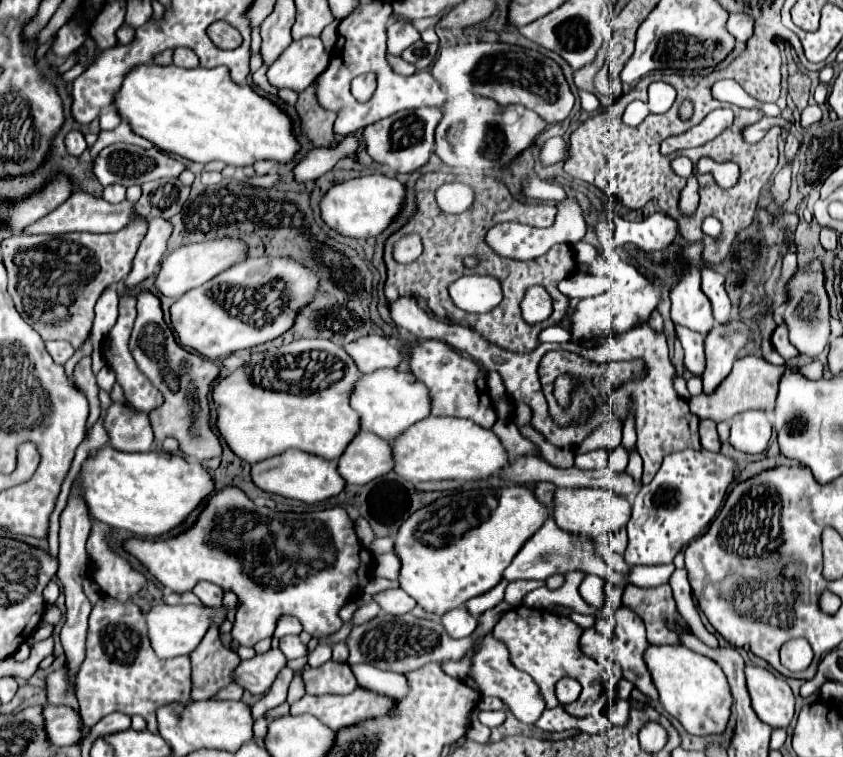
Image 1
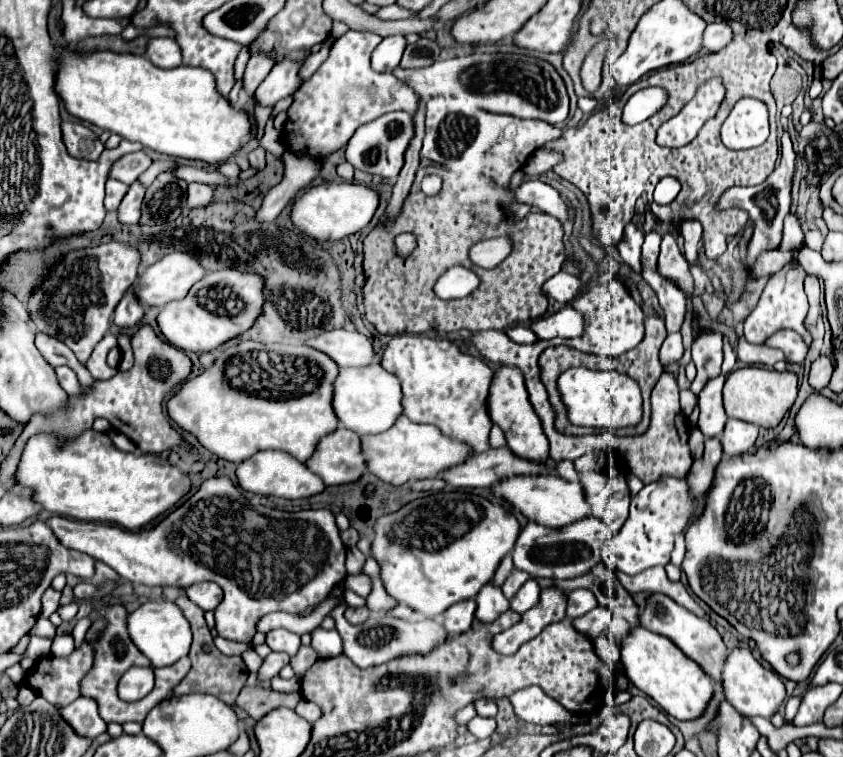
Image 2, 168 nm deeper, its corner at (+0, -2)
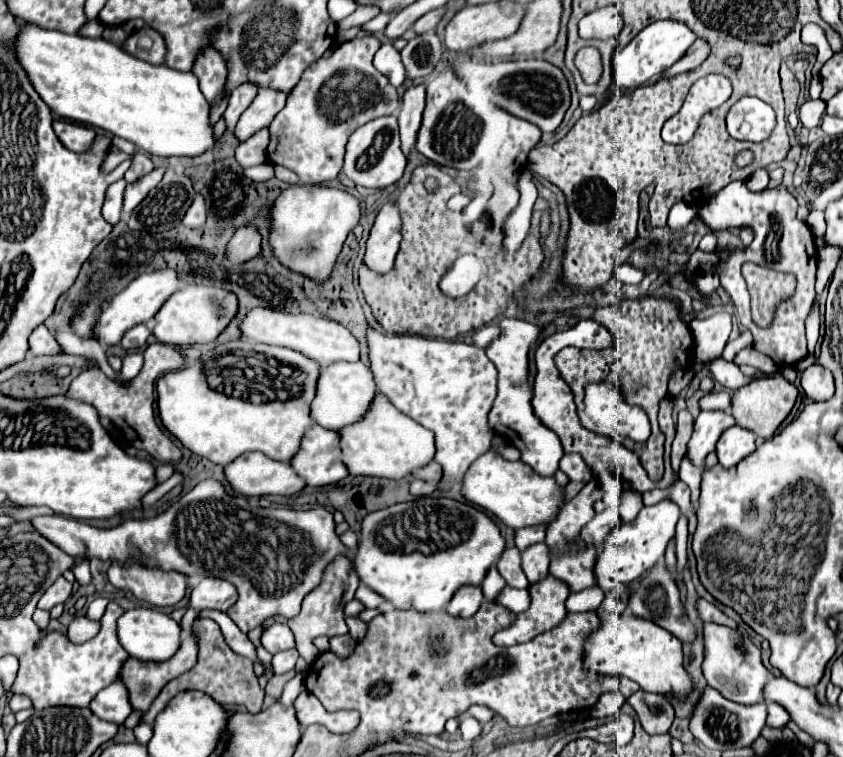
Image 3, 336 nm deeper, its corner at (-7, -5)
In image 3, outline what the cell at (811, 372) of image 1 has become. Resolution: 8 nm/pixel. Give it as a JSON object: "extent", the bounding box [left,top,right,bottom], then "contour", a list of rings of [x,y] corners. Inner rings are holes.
{"extent":[731,375,799,437],"contour":[[[767,375],[761,379],[753,379],[735,391],[731,399],[731,415],[737,419],[737,425],[753,431],[759,437],[773,437],[777,427],[785,421],[789,411],[795,405],[799,389],[789,383],[783,375]]]}

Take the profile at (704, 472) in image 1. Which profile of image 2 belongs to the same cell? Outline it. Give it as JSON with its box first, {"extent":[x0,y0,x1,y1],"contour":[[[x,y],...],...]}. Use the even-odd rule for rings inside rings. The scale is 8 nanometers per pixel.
{"extent":[602,476,696,574],"contour":[[[664,476],[658,482],[652,482],[652,484],[644,486],[632,498],[628,520],[624,522],[620,532],[610,538],[610,542],[608,542],[608,546],[602,554],[602,560],[604,560],[606,568],[608,570],[618,570],[618,572],[624,572],[624,574],[638,574],[638,572],[642,572],[646,568],[652,568],[652,566],[666,566],[670,562],[670,554],[672,554],[672,548],[674,548],[674,536],[690,524],[694,514],[696,514],[696,504],[690,500],[686,480]]]}

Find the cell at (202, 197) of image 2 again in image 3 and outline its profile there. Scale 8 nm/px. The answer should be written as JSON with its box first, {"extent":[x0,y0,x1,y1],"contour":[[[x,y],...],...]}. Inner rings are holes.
{"extent":[183,195,207,229],"contour":[[[201,195],[195,197],[195,201],[191,203],[191,207],[187,209],[185,217],[183,217],[183,223],[191,229],[197,229],[197,227],[203,227],[207,221],[207,203]]]}

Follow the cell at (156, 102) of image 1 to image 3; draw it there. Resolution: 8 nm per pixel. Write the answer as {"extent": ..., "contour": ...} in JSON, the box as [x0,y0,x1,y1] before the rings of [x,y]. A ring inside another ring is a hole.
{"extent":[17,25,219,157],"contour":[[[25,25],[21,39],[17,39],[17,57],[25,67],[35,91],[51,107],[55,115],[65,119],[99,127],[111,135],[131,141],[137,149],[159,157],[197,157],[219,147],[211,125],[211,105],[199,89],[199,79],[189,71],[171,67],[155,67],[129,55],[115,43],[105,39],[87,39],[81,35],[67,35],[61,31],[47,31],[37,25]]]}

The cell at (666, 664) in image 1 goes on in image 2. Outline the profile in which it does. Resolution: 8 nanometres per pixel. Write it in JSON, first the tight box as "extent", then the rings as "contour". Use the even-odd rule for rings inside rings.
{"extent":[620,626,712,720],"contour":[[[642,626],[632,628],[626,634],[626,640],[622,640],[620,662],[628,680],[646,696],[656,700],[666,714],[678,720],[698,718],[712,698],[712,682],[704,670],[686,654],[682,654],[682,650],[678,650],[672,640]]]}

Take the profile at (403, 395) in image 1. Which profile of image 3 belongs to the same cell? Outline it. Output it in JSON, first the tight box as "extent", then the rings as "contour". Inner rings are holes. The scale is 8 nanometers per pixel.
{"extent":[311,361,379,429],"contour":[[[361,361],[357,363],[333,363],[333,367],[325,367],[321,371],[321,379],[317,381],[317,395],[311,403],[311,415],[313,421],[325,429],[343,429],[347,425],[353,425],[361,421],[367,411],[371,409],[371,403],[379,395],[379,387],[375,383],[373,371],[363,365]]]}

